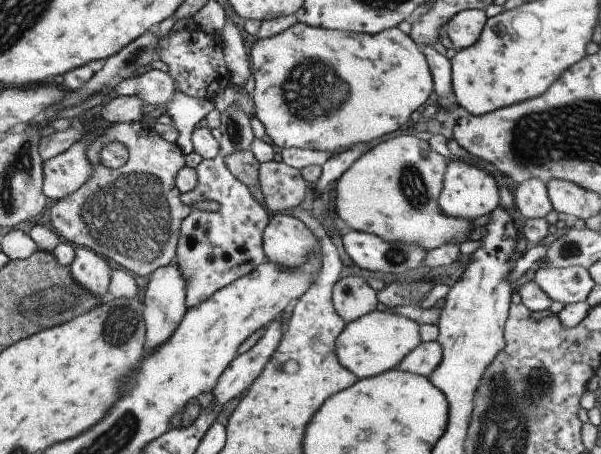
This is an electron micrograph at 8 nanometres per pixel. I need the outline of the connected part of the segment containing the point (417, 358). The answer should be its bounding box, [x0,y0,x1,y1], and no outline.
[397,341,441,377]

